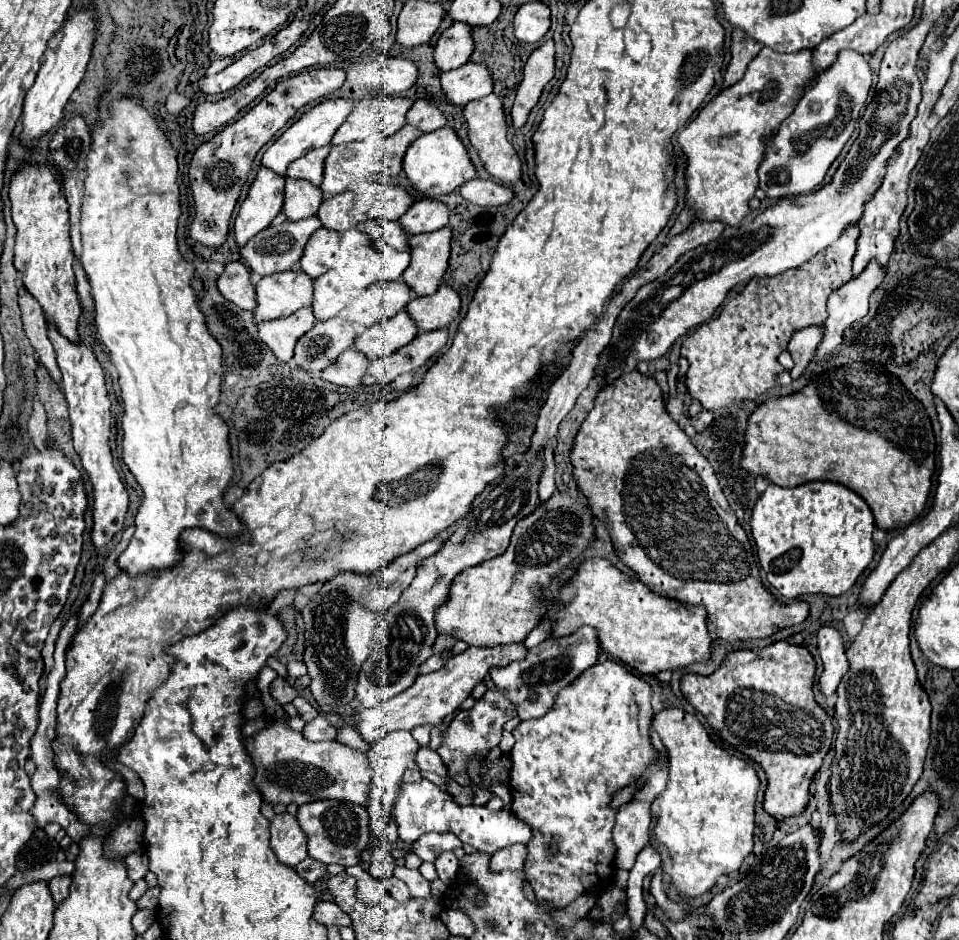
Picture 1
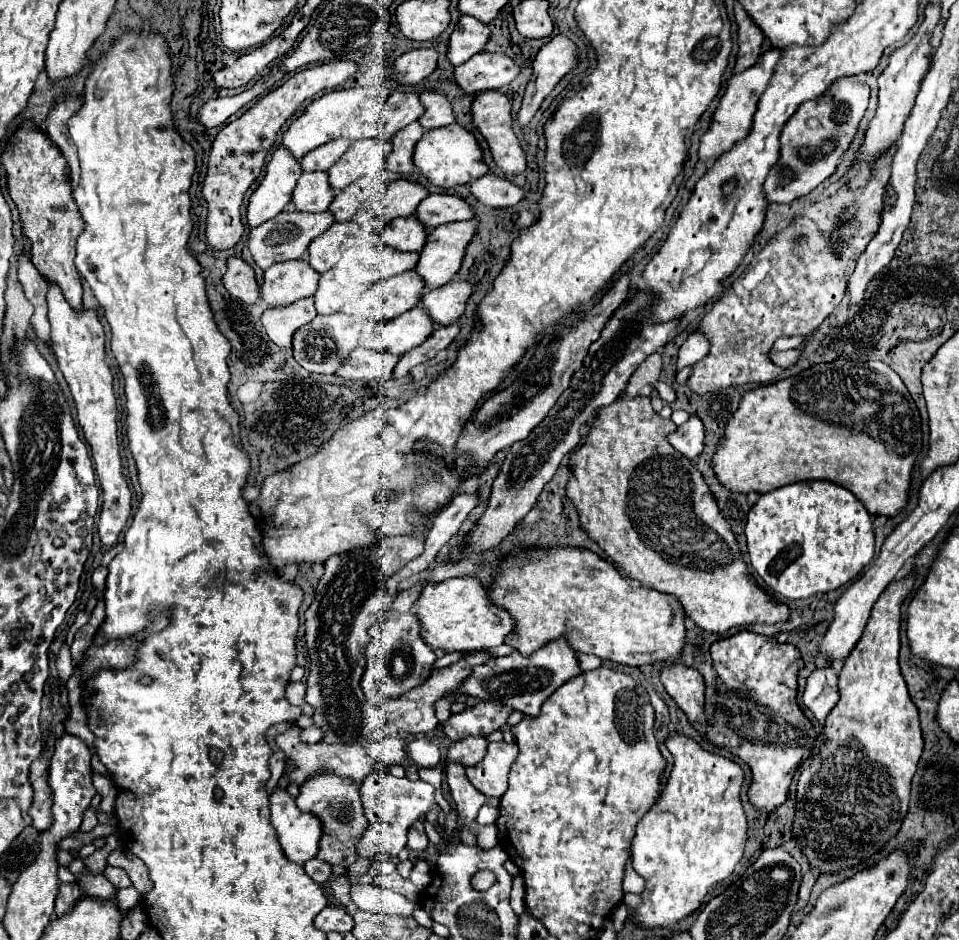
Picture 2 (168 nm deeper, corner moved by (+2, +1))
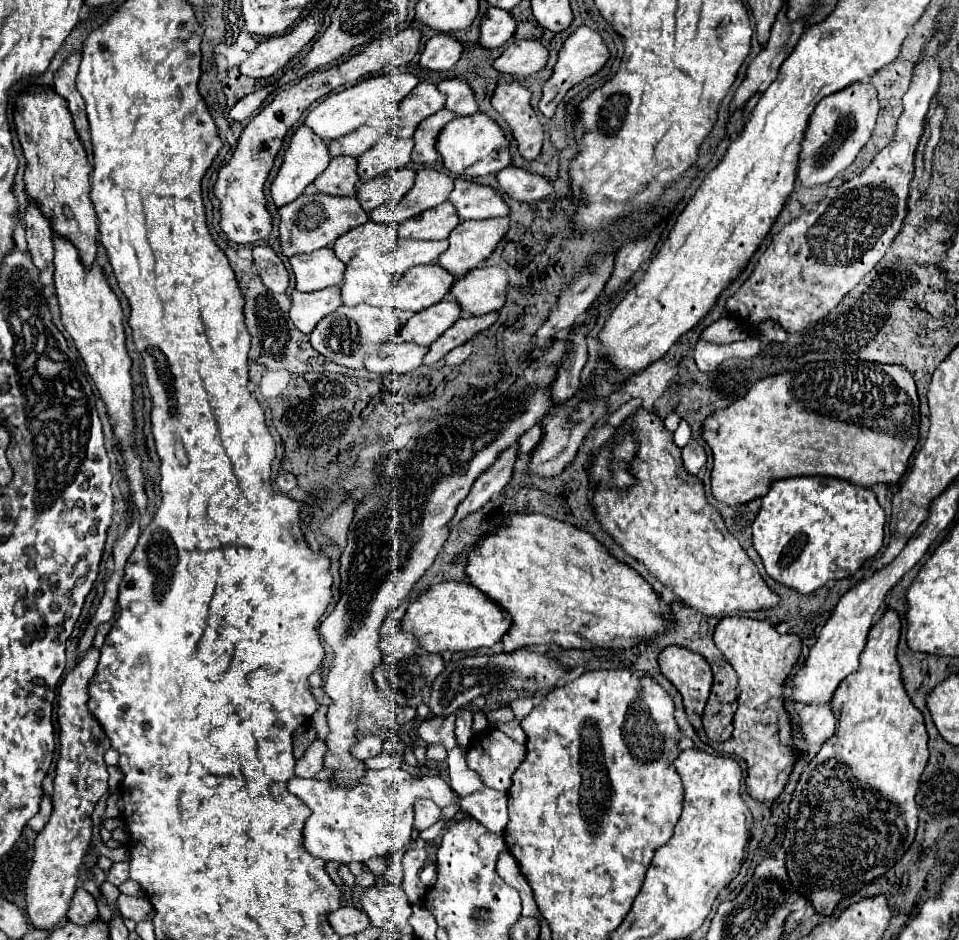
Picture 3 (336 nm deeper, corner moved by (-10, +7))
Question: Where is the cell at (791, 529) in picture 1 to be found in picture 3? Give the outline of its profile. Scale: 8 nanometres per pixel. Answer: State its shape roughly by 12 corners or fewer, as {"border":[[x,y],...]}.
{"border":[[785,478],[753,546],[773,580],[811,594],[883,546],[873,490]]}

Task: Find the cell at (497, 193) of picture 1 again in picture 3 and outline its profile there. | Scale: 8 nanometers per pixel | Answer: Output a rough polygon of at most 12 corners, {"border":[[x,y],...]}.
{"border":[[515,166],[497,172],[505,194],[539,202],[553,190],[543,176]]}

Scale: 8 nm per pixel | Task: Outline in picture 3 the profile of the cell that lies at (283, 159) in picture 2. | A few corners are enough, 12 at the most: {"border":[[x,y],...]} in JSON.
{"border":[[307,126],[291,138],[271,184],[275,208],[293,202],[329,166]]}

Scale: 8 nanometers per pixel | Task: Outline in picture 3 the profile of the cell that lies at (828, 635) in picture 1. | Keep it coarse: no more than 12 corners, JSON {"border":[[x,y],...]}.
{"border":[[831,700],[799,710],[809,750],[819,748],[837,726]]}

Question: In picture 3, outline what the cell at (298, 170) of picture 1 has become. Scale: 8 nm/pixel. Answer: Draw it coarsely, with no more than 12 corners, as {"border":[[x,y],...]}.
{"border":[[369,126],[329,142],[329,154],[359,158],[379,140]]}

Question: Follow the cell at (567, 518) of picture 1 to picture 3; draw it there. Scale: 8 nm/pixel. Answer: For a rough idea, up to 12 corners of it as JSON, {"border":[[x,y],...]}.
{"border":[[469,582],[431,586],[401,628],[427,652],[469,652],[511,614]]}

